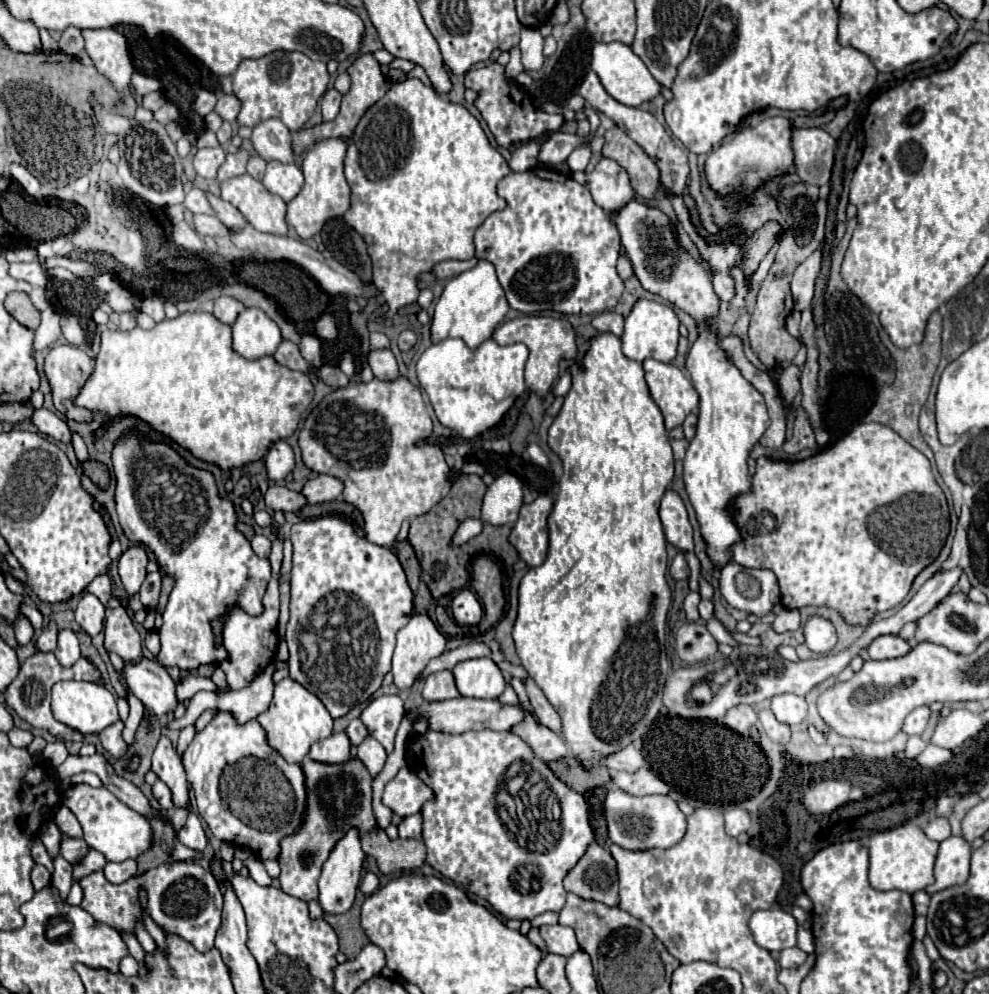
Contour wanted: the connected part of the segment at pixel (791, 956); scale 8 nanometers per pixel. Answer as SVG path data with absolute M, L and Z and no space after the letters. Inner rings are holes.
M798 946L786 948L780 952L780 966L782 968L798 968L806 962L806 958L808 958L808 954L804 950L800 950Z

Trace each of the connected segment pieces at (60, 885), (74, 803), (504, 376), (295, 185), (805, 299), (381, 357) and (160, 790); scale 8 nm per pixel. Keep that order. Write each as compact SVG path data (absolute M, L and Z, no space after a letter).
M62 856L54 860L54 874L52 874L52 886L60 892L60 898L66 900L70 886L72 886L72 864L68 864Z
M78 784L72 790L66 790L62 804L66 804L72 814L78 818L84 840L90 848L102 852L108 862L124 862L128 858L136 858L146 852L152 844L152 828L150 822L120 802L112 792L106 788L92 788L88 784Z
M448 338L426 348L416 364L420 386L426 390L438 420L456 430L462 438L474 438L496 426L514 400L526 390L524 364L528 348L524 344L500 346L492 338L478 348L468 348L460 338Z
M274 160L274 162L268 162L262 184L266 186L268 192L290 202L304 186L304 176L296 164L284 164Z
M822 244L796 268L792 278L792 296L794 296L794 308L804 310L810 308L812 296L814 296L814 280L820 272L822 264Z
M374 350L368 354L368 364L378 380L396 380L400 376L396 358L390 350Z
M156 780L156 782L154 782L154 786L152 786L152 794L154 794L154 798L160 802L160 806L162 806L164 810L174 808L174 804L172 804L172 796L170 796L170 788L168 788L162 780Z

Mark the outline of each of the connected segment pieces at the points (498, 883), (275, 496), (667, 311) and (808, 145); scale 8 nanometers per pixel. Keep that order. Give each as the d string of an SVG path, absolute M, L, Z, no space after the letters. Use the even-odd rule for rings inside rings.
M426 732L410 742L408 762L436 794L436 798L422 808L426 862L436 872L490 902L506 920L532 920L538 914L562 910L566 902L562 880L594 840L588 804L582 794L560 782L554 772L534 756L528 744L510 732Z
M270 486L266 496L264 496L264 502L270 510L282 510L282 512L298 512L304 504L306 504L306 498L304 494L300 492L294 492L294 490L288 490L286 486Z
M636 300L636 304L632 306L632 312L626 318L624 324L624 334L622 334L622 352L636 362L642 362L646 358L654 358L660 362L670 362L676 356L676 348L678 348L678 328L680 328L680 320L674 314L672 306L666 306L662 302L656 300Z
M802 128L792 136L796 172L806 184L830 184L836 140L822 128Z

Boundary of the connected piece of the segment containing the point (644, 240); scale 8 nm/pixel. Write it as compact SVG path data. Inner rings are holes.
M632 200L614 216L614 220L620 230L622 250L630 258L638 280L648 292L662 296L664 300L676 304L698 320L718 314L720 300L712 288L710 276L702 270L700 264L696 264L684 250L676 246L676 238L670 230L670 220L664 212L648 208L640 200Z

